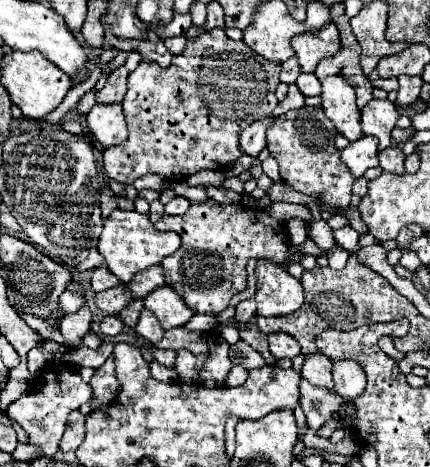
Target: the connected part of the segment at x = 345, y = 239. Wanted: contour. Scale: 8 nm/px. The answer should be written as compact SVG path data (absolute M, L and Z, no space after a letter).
M352 226L338 228L336 230L336 242L338 242L338 246L342 246L348 252L358 252L360 250L360 246L358 246L358 232Z

